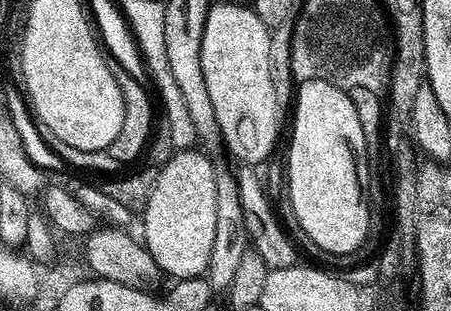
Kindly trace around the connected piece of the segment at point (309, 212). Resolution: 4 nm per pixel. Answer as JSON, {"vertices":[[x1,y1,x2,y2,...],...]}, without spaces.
{"vertices":[[304,81,298,88,299,94,295,97,295,126,291,129,291,150,287,153,287,193,291,196,291,209,295,212,294,220,305,231,305,235,325,251,334,253,357,251,357,247,361,247,364,241,368,240,370,233,367,232,371,229,371,209,365,200,359,199,359,185,367,181,367,152,369,152,365,131,361,131,361,119,357,119,357,111,351,102,350,92,346,89,339,89,328,81]]}

